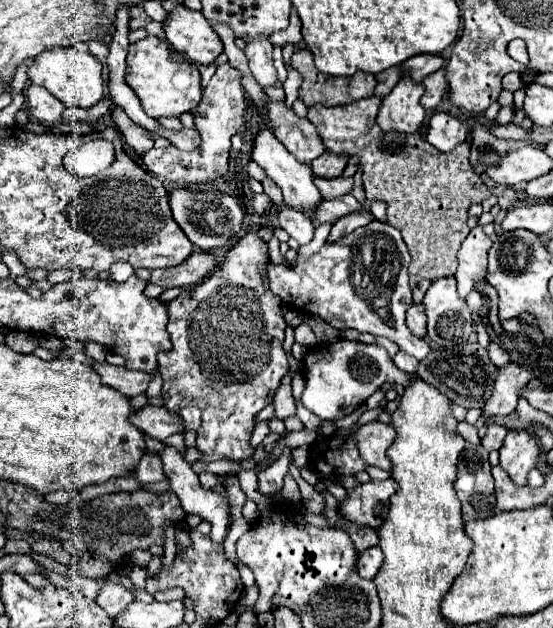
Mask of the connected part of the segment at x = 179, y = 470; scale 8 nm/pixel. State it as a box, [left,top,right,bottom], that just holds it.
[160,446,230,544]

